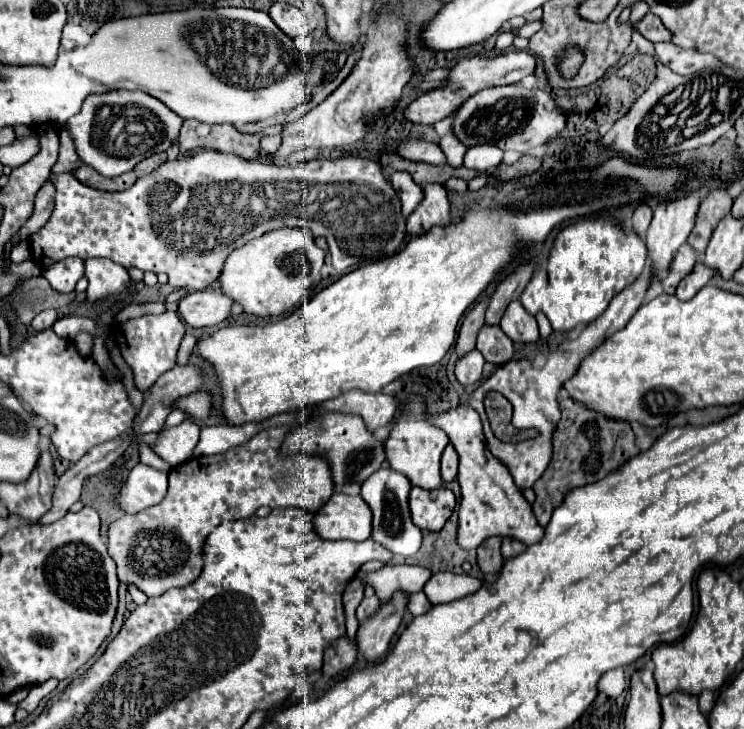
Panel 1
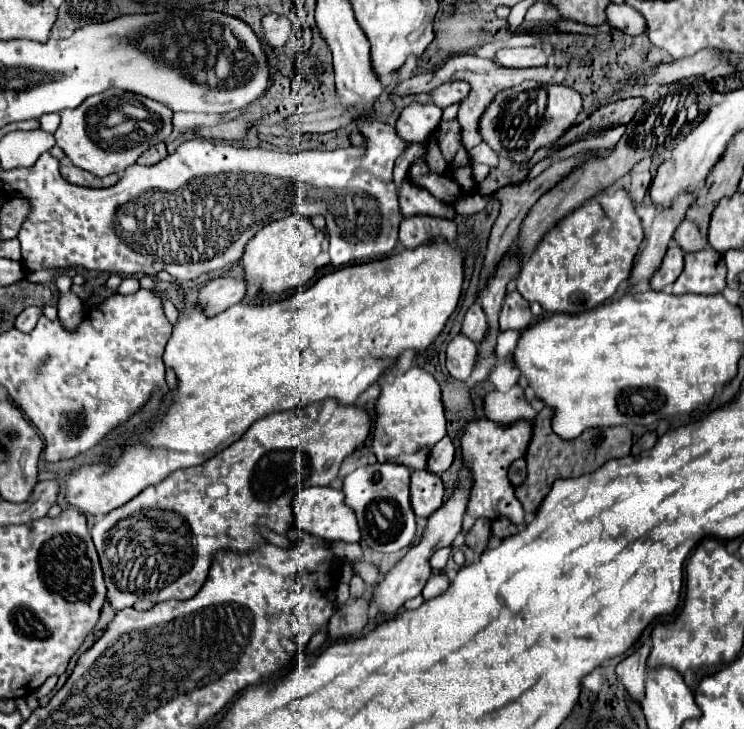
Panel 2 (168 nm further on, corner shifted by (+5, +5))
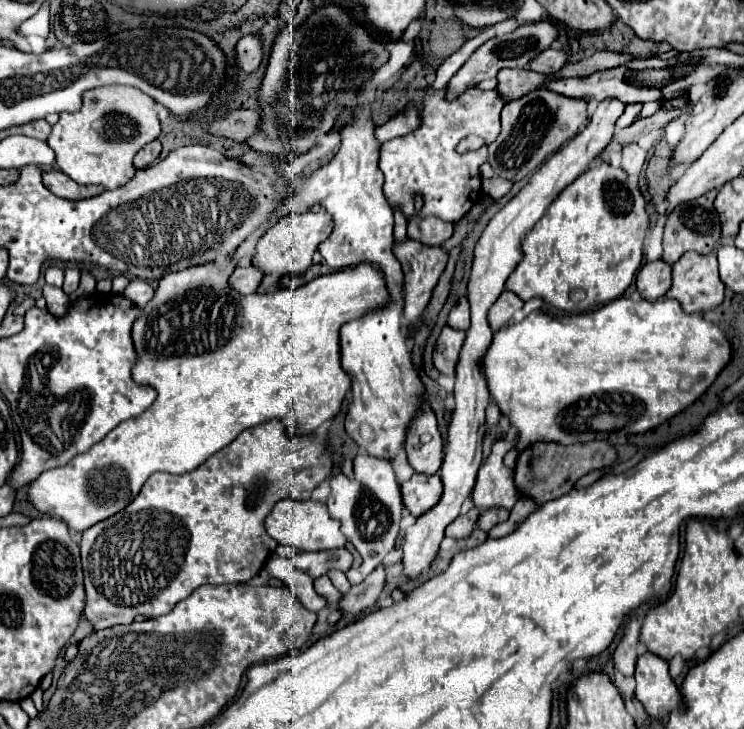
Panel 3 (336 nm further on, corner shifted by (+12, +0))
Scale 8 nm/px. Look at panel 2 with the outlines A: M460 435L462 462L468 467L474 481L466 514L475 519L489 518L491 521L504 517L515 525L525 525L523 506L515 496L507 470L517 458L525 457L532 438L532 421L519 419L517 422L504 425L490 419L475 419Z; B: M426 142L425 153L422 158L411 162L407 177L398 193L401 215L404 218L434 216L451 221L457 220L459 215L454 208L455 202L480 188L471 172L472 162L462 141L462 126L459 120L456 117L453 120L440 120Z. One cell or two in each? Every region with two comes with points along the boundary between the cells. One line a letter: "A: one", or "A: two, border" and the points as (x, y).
A: one
B: two, border (406, 179), (415, 185), (424, 187), (442, 203), (453, 205)

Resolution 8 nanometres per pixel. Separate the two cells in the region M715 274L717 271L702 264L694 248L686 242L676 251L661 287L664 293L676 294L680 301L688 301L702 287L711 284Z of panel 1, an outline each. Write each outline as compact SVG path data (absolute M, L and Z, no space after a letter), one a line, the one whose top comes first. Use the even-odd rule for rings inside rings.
M688 242L683 243L678 251L676 251L676 256L671 263L671 268L668 274L663 276L663 281L661 281L661 287L664 293L675 294L678 284L688 273L692 272L696 262L698 262L699 257L694 251L694 248L688 244Z
M698 260L692 272L688 273L678 284L675 292L676 297L678 297L680 301L690 300L702 287L712 283L715 274L717 274L716 270L708 268L708 266Z

